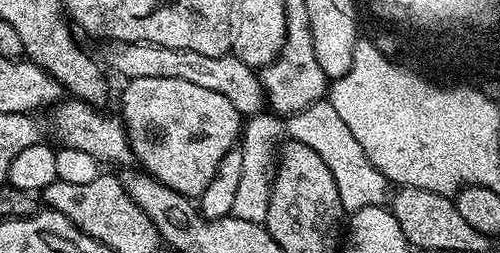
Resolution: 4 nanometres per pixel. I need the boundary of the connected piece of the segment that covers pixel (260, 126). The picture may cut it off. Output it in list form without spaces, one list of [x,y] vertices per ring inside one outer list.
[[[320,100],[301,112],[286,115],[284,118],[271,112],[260,112],[250,115],[246,119],[241,130],[243,152],[241,181],[239,181],[231,209],[234,217],[260,224],[266,223],[271,180],[277,165],[277,147],[282,138],[313,148],[313,152],[317,152],[317,156],[321,156],[321,160],[325,160],[325,164],[329,164],[329,172],[333,172],[333,180],[337,180],[337,192],[341,196],[344,211],[352,212],[362,206],[382,206],[388,201],[387,177],[377,168],[373,168],[369,156],[365,156],[365,152],[361,148],[361,144],[357,144],[353,132],[349,132],[349,128],[345,128],[345,120],[341,120],[341,116],[337,116],[337,108],[333,108],[330,100]]]

